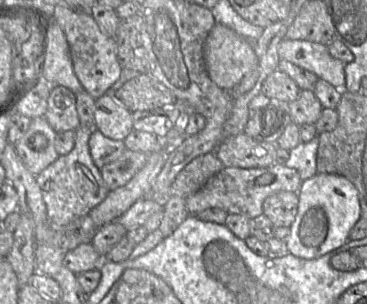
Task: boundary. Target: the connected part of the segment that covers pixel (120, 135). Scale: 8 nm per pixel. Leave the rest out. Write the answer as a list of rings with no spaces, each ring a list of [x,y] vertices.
[[[105,94],[95,101],[95,129],[107,138],[123,141],[134,130],[132,113]]]

